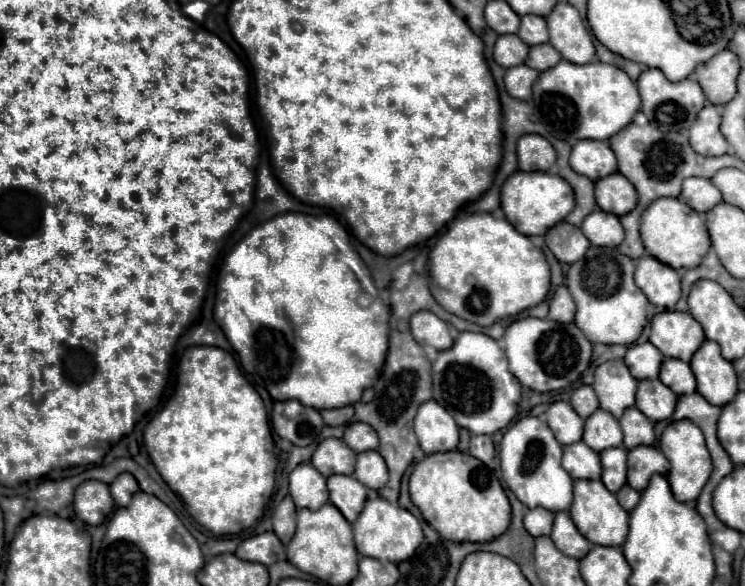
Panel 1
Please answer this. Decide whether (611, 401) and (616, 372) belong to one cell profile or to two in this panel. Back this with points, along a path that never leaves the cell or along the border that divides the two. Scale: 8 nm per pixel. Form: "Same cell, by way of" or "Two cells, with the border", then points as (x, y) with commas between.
Same cell, by way of (626, 376)

